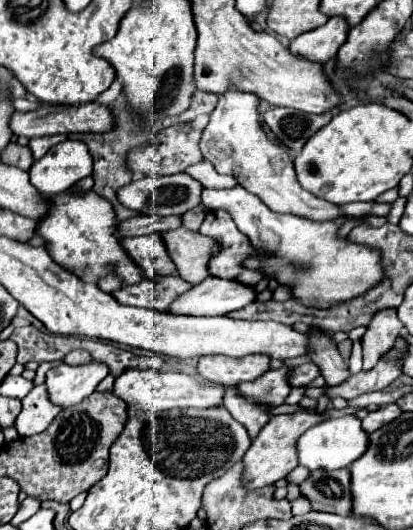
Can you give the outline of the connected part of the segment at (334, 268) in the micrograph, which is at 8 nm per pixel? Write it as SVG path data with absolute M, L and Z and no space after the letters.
M235 185L231 189L205 189L201 199L207 209L229 211L231 219L239 231L249 237L251 245L263 253L271 253L271 259L249 259L245 267L261 269L267 277L275 277L279 283L293 285L293 297L299 297L303 303L331 307L337 301L347 301L355 295L365 293L383 277L379 251L349 243L347 239L339 239L337 225L331 221L319 223L291 213L279 215L241 185Z

